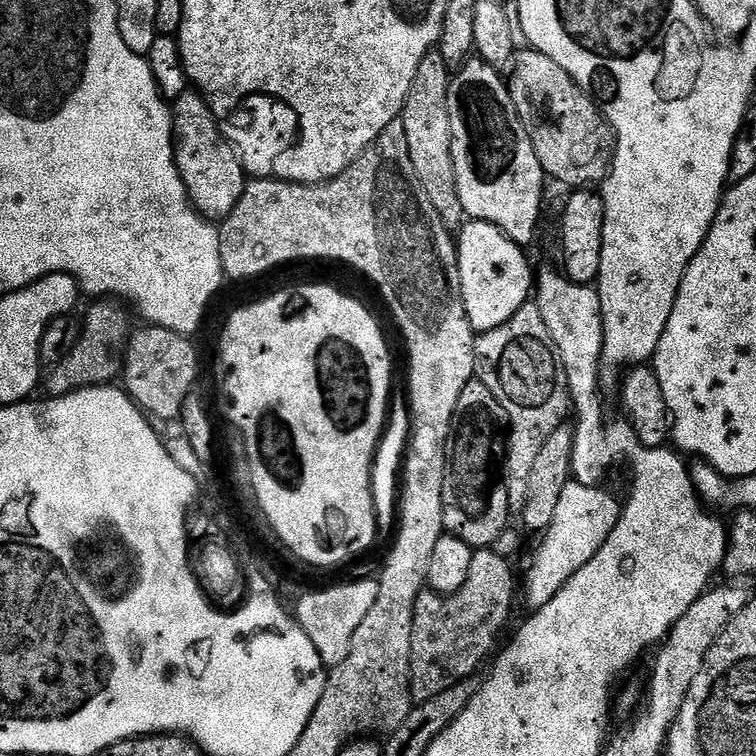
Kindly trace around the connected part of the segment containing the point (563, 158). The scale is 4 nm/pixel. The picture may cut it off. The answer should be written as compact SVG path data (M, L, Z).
M535 50L517 51L506 83L514 110L538 154L549 181L569 184L569 189L584 190L603 181L612 166L614 137L597 103L546 54Z

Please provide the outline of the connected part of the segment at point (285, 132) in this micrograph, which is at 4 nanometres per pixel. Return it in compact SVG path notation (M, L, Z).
M257 89L245 93L232 108L228 108L220 122L224 136L238 153L245 173L255 179L278 179L281 165L294 158L300 143L303 143L304 126L300 112L291 101L274 92Z

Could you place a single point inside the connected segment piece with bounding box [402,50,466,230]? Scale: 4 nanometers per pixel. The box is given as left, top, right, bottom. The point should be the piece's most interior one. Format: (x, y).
(426, 117)

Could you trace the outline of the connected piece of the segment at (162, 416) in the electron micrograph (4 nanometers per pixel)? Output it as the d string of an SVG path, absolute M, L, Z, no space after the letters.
M140 326L131 333L126 341L126 351L122 356L122 387L149 417L160 420L179 419L183 406L193 391L198 376L198 352L183 333L173 328L159 326Z

